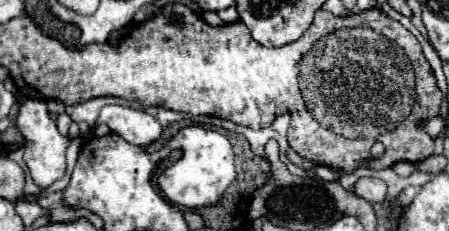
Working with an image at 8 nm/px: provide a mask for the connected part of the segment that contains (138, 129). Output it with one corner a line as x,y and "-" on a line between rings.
104,106
100,122
108,124
114,134
136,146
148,146
162,134
162,126
154,116
128,106

